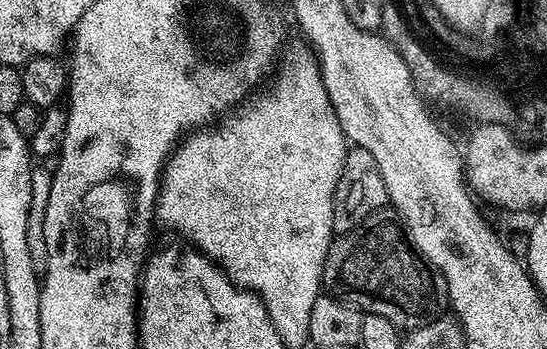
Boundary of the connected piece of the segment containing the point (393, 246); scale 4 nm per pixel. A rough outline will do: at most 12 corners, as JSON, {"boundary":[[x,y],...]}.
{"boundary":[[382,211],[334,236],[326,294],[421,329],[443,275]]}

